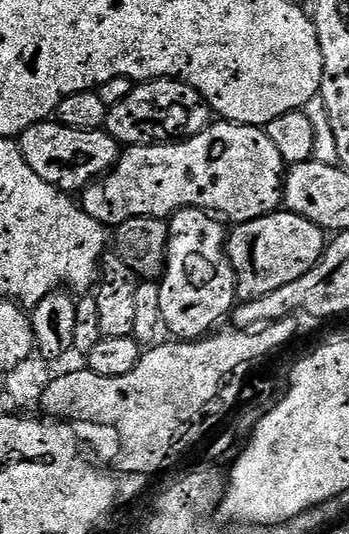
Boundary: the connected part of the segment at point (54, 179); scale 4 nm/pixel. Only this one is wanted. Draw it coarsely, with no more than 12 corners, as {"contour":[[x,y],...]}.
{"contour":[[52,119],[22,132],[27,166],[70,194],[113,171],[118,142]]}

